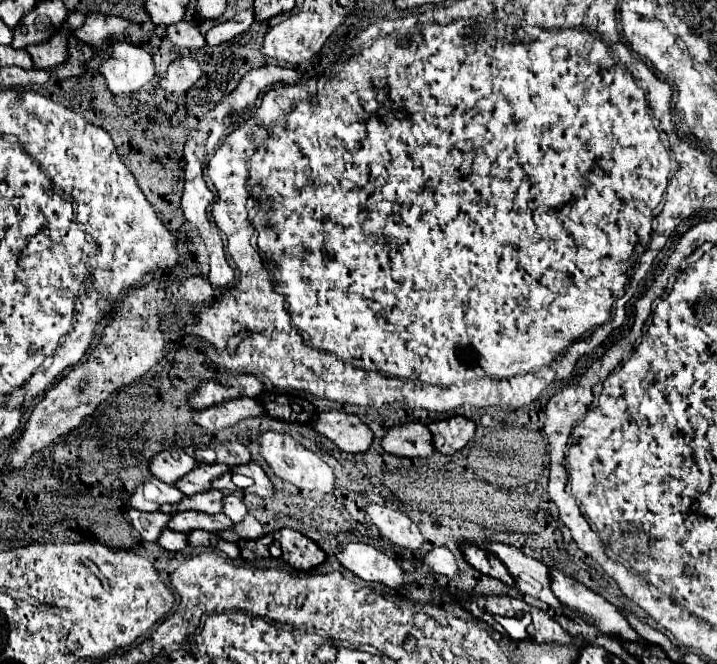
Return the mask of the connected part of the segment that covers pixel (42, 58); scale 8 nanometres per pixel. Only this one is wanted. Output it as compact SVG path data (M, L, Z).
M71 30L57 32L57 34L53 34L53 38L49 42L43 42L37 46L27 46L27 52L33 58L35 68L53 70L57 66L63 66L69 58L69 52L67 52L69 34L71 34Z

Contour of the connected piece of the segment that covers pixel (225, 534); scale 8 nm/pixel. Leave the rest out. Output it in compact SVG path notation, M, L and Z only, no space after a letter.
M249 514L249 518L245 518L243 522L235 524L229 530L223 530L219 534L221 538L225 538L227 542L239 542L239 540L257 540L265 536L265 530L261 526L261 522L257 522L257 518L253 514Z

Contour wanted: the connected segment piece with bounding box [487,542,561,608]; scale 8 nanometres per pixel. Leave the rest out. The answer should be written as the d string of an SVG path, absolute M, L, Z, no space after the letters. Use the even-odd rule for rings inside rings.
M493 542L487 548L493 554L497 554L501 562L505 562L505 566L509 566L509 572L523 594L535 596L553 608L561 608L561 602L557 602L557 596L553 594L553 590L549 590L549 568L545 564L541 564L531 556L525 556L521 550L509 544Z

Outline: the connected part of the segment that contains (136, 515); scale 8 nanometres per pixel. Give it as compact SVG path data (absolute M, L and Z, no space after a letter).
M129 510L131 516L131 524L133 528L149 542L157 542L157 538L161 536L161 530L167 526L169 522L169 514L163 512L139 512L139 510Z

